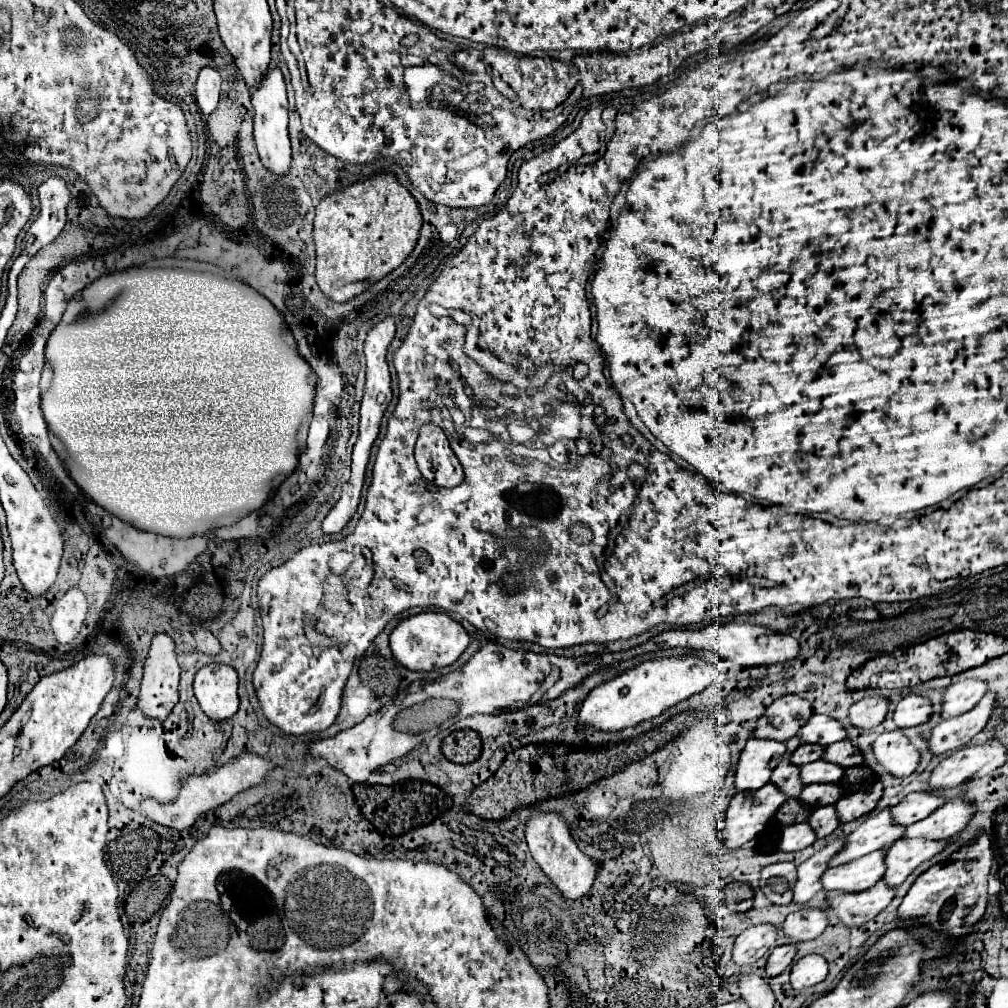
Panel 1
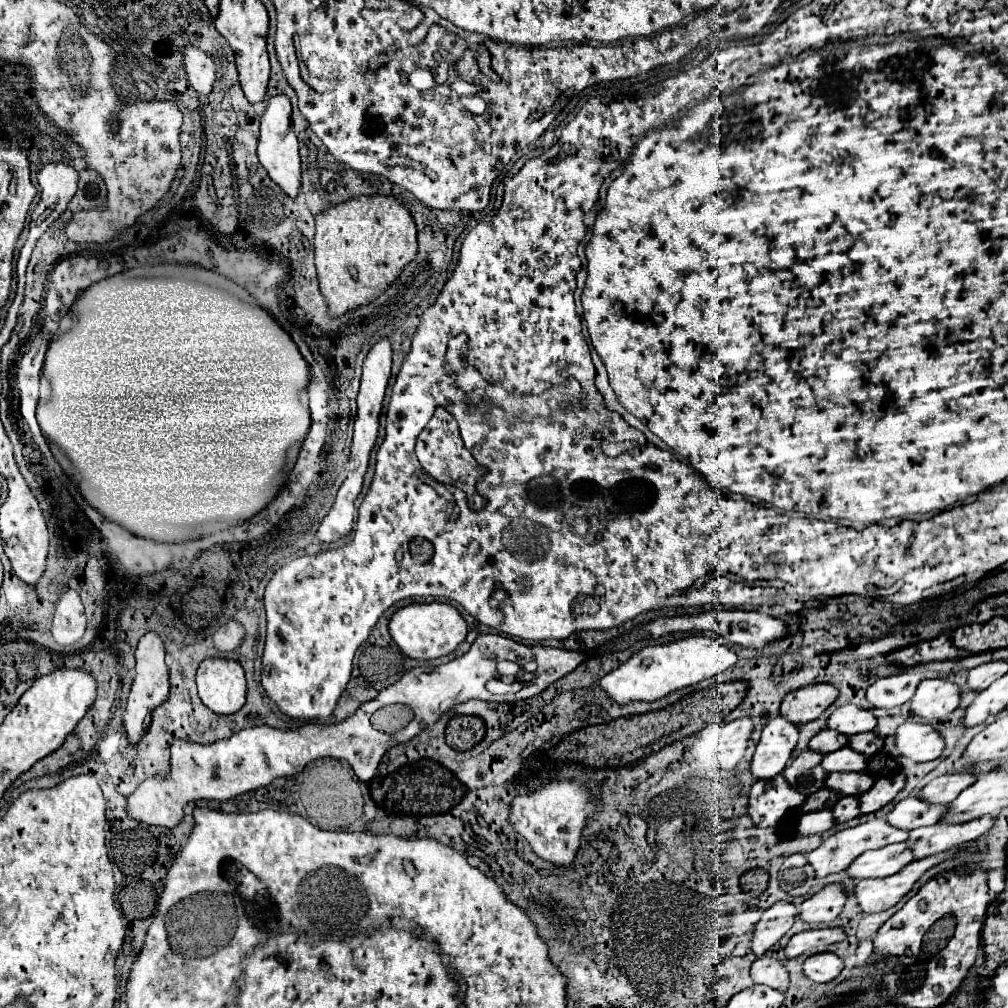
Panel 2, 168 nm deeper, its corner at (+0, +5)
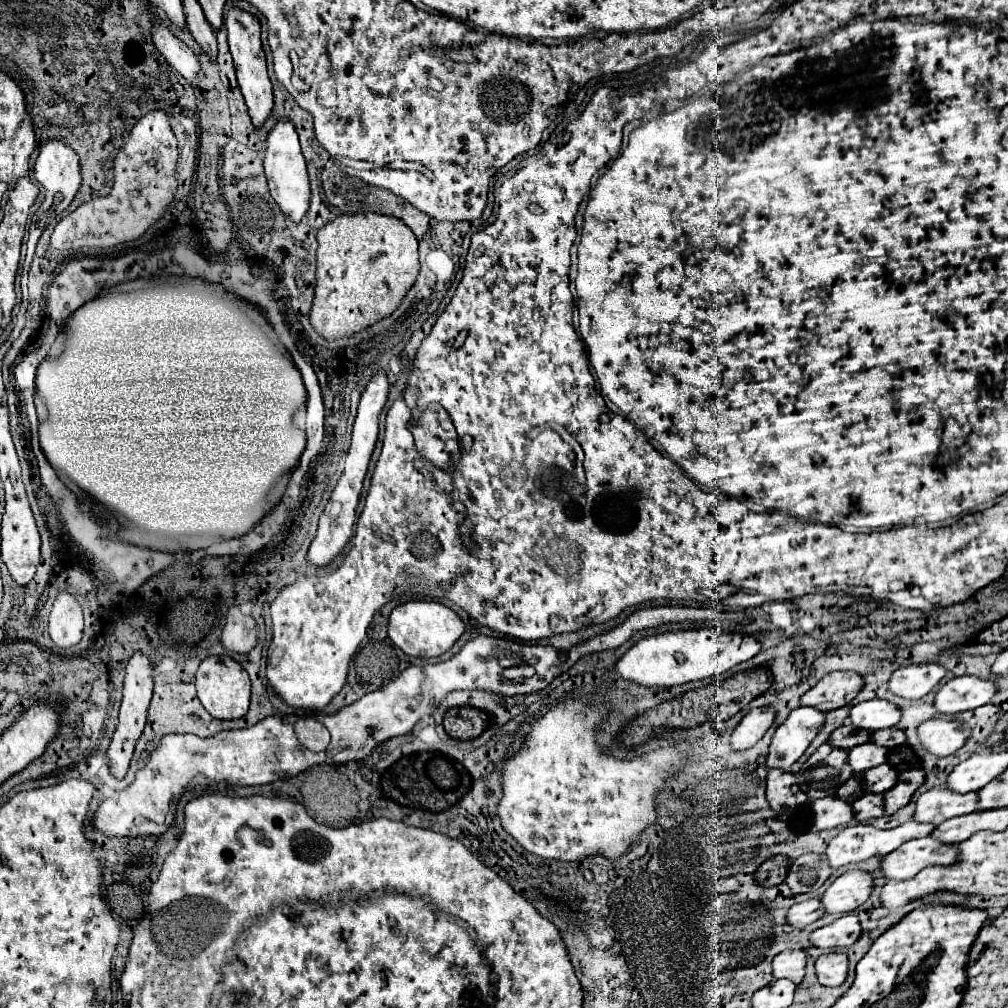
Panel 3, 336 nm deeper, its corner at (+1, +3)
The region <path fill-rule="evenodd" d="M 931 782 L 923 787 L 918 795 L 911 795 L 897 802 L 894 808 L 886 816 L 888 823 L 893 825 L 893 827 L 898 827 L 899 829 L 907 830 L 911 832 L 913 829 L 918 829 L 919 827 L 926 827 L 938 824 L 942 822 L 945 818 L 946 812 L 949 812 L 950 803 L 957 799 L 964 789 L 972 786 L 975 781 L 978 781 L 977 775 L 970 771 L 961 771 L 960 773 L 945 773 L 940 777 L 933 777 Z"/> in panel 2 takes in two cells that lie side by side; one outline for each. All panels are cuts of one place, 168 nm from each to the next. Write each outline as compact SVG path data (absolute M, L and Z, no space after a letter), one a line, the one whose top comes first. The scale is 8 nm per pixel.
M970 771L945 773L933 777L931 782L918 793L922 801L930 804L950 805L964 789L978 781L977 775Z
M911 795L897 802L886 816L888 823L893 827L911 832L919 827L938 824L949 812L950 805L930 804L921 800L921 796Z

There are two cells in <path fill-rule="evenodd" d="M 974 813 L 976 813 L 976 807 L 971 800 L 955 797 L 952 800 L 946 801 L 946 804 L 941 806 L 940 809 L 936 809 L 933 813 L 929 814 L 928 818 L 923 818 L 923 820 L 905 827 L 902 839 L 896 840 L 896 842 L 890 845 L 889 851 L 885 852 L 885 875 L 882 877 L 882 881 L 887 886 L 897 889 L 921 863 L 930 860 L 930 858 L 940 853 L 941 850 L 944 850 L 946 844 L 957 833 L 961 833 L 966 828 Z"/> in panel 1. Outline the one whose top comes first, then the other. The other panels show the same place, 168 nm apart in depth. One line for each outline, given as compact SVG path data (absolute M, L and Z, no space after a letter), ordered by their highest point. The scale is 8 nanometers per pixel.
M955 797L946 804L923 818L905 827L902 840L947 840L950 841L957 833L966 828L969 820L976 813L975 804L971 800Z
M896 840L885 852L885 875L882 881L897 889L921 863L935 857L948 843L947 840Z

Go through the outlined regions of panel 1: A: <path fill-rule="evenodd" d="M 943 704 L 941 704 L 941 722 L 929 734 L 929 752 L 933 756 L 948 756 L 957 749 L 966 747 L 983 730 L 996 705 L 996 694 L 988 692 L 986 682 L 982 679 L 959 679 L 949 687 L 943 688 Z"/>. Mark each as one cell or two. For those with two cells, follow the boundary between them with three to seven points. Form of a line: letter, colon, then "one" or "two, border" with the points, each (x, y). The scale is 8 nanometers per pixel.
A: two, border (988, 692), (967, 712), (941, 721)

